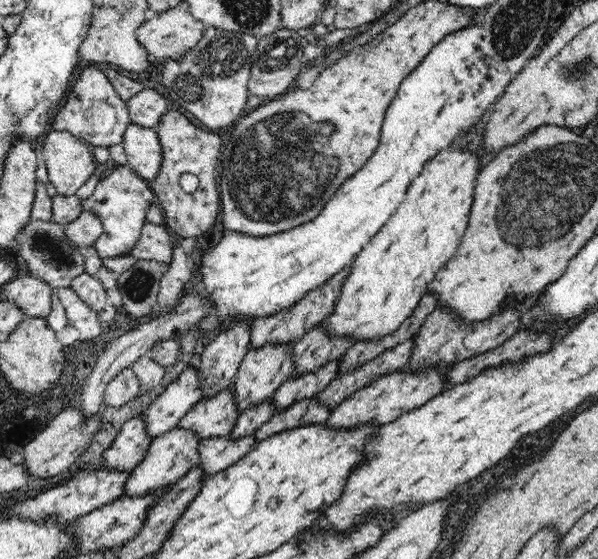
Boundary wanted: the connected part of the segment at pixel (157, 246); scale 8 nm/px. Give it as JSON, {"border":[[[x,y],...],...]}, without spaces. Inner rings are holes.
{"border":[[[147,220],[141,227],[141,235],[137,237],[137,243],[127,251],[136,259],[154,259],[163,265],[171,261],[173,253],[173,240],[167,227],[153,224]]]}

